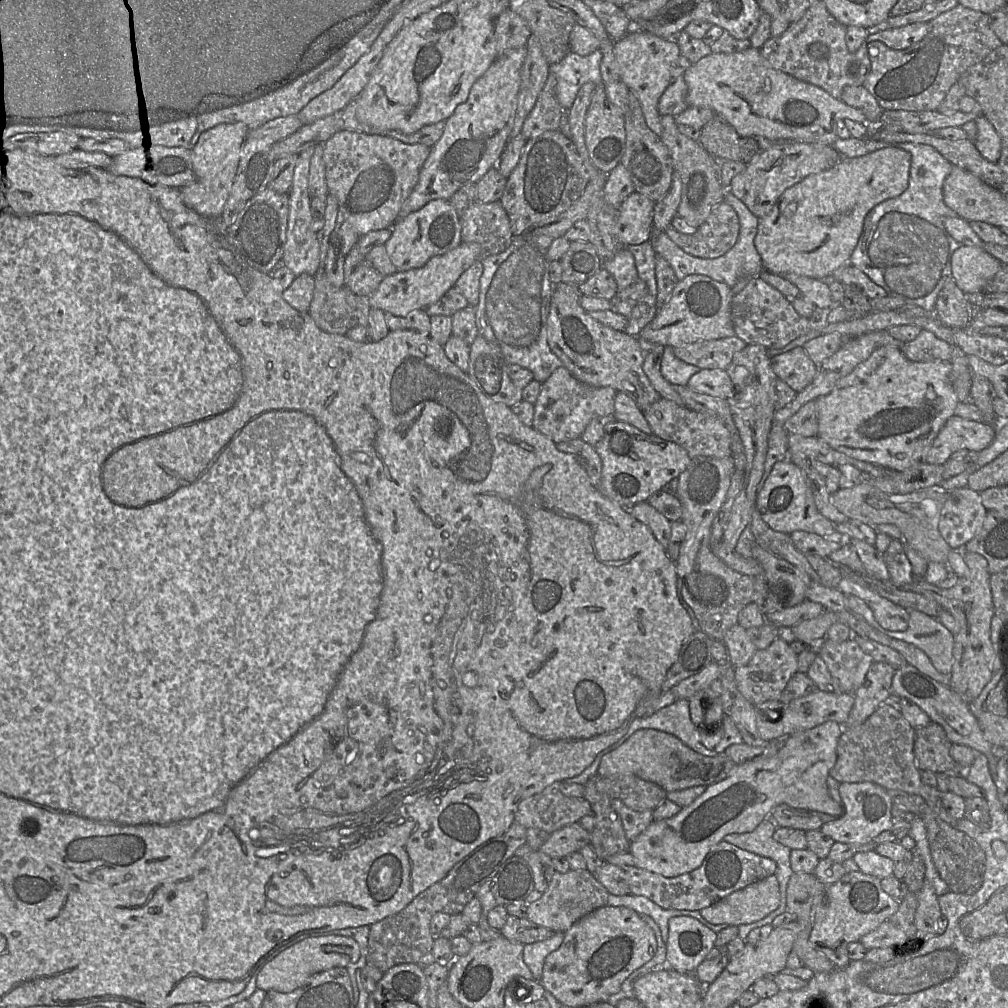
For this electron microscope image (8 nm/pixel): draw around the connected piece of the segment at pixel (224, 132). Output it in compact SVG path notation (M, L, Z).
M234 122L218 124L201 134L192 148L195 180L180 189L182 200L188 208L205 218L219 219L231 192L249 130L243 122Z

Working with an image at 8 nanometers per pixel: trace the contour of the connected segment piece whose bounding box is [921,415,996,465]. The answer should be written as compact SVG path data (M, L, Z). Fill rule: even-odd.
M953 415L941 428L922 457L922 462L943 465L951 455L962 449L979 452L995 438L996 425Z

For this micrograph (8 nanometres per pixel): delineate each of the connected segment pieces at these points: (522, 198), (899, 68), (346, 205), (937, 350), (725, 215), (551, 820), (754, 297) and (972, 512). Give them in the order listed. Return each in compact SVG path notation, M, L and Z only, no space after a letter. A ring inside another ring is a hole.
M560 130L545 131L526 141L501 198L514 236L542 227L569 209L584 193L589 174L575 144Z
M958 4L929 23L929 32L918 43L904 50L894 50L880 41L869 43L870 72L863 84L883 110L937 110L953 84L973 65L1002 45L990 26L990 15Z
M342 130L323 144L325 179L328 192L337 199L338 208L361 236L370 231L392 228L399 218L399 211L416 186L420 170L431 152L424 144L408 144L383 134Z
M921 330L912 341L903 343L903 354L911 361L950 361L952 345L928 330Z
M722 201L711 211L705 222L693 234L681 233L671 225L666 228L665 232L686 253L699 258L713 259L724 255L735 245L739 235L739 219L732 206Z
M554 782L540 793L521 801L515 813L515 822L526 829L537 828L551 834L571 823L579 822L583 816L589 814L590 803L584 798L564 795L560 790L560 783Z
M759 276L750 278L746 286L731 301L731 318L735 336L747 344L780 349L810 331L808 318L800 316L781 292Z
M968 486L956 488L941 510L939 531L952 549L963 550L981 529L987 511L980 492Z

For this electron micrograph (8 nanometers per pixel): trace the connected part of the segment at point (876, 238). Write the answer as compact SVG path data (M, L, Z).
M875 138L836 139L832 147L843 158L855 158L882 148L896 147L911 154L911 166L907 189L899 196L876 205L865 217L863 230L849 262L864 272L875 284L882 287L888 295L901 298L906 304L933 311L939 292L944 285L952 281L951 257L962 244L957 242L944 228L944 219L957 217L958 214L948 207L943 199L943 183L951 173L953 165L936 149L926 144L911 142L884 142Z

